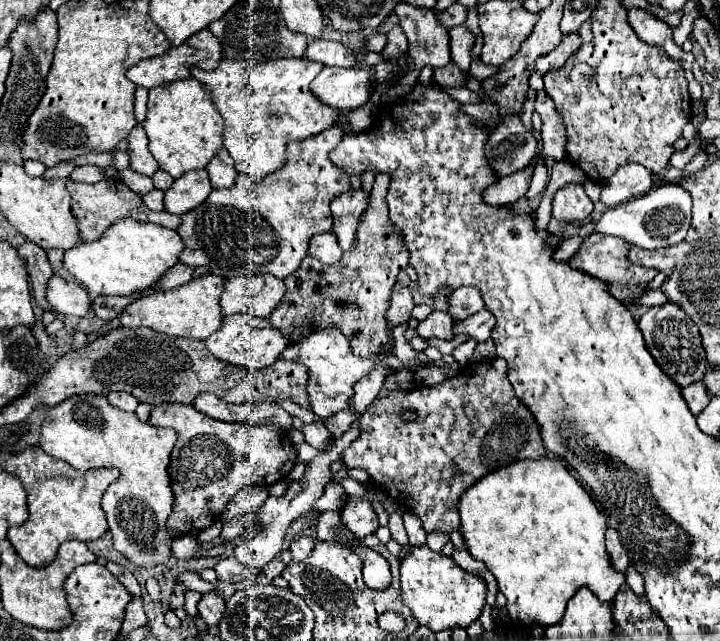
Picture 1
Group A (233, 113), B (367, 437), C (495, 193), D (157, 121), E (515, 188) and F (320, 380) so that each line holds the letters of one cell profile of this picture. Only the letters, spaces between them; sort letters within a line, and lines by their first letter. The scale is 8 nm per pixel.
A
B
C E
D
F

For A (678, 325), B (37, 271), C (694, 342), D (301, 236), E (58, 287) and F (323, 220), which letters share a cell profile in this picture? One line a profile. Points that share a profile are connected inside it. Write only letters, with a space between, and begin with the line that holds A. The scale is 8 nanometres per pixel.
A C
B
D F
E

